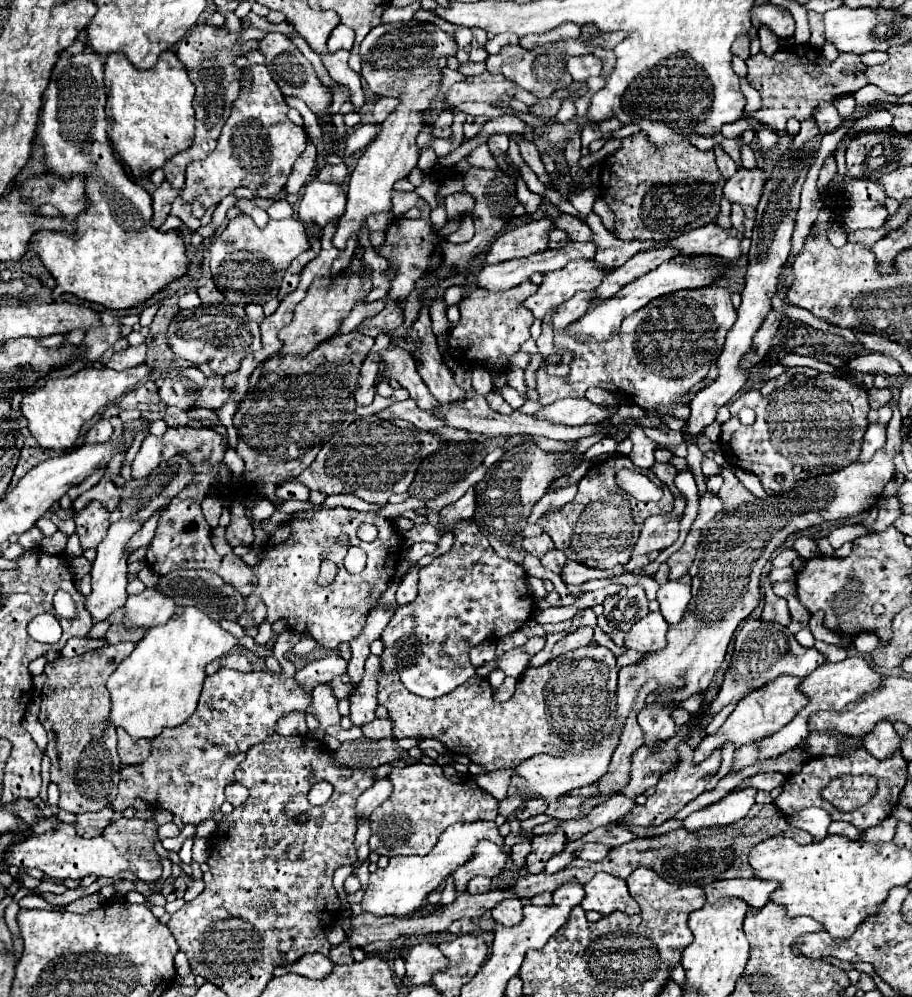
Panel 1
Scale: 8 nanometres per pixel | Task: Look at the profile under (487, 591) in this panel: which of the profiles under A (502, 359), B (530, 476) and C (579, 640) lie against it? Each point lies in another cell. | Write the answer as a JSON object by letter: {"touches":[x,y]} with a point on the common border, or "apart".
{"A":"apart","B":{"touches":[493,546]},"C":"apart"}

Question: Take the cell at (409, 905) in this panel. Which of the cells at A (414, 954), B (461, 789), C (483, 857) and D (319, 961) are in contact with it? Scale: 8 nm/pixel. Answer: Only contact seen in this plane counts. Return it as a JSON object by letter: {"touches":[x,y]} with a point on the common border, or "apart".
{"A":"apart","B":{"touches":[439,837]},"C":{"touches":[473,851]},"D":"apart"}

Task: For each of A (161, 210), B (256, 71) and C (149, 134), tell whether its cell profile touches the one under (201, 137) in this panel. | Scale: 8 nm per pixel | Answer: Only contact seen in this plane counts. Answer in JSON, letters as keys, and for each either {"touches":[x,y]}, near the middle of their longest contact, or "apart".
{"A":{"touches":[172,186]},"B":{"touches":[216,141]},"C":{"touches":[188,77]}}

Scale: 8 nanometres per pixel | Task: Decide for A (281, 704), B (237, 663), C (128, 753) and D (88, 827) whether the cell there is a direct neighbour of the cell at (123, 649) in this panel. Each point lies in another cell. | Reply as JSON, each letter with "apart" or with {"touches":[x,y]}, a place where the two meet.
{"A":{"touches":[116,785]},"B":"apart","C":{"touches":[116,746]},"D":{"touches":[92,810]}}

